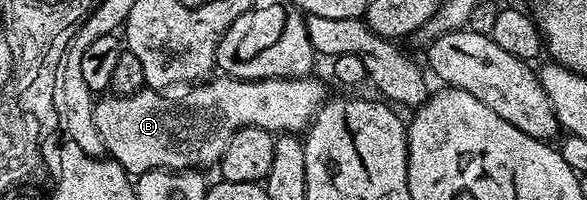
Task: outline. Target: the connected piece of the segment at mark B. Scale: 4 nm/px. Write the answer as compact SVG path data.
M219 74L175 97L155 90L130 92L128 96L107 94L96 99L93 122L106 155L132 177L158 168L173 172L207 170L210 164L218 165L238 128L263 128L272 134L302 133L319 113L324 99L322 86L311 79L234 80Z

